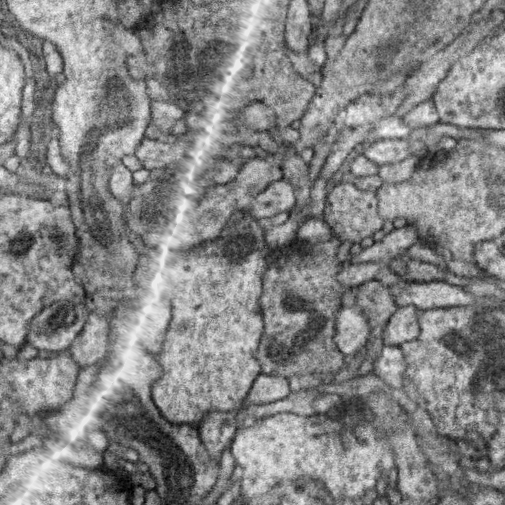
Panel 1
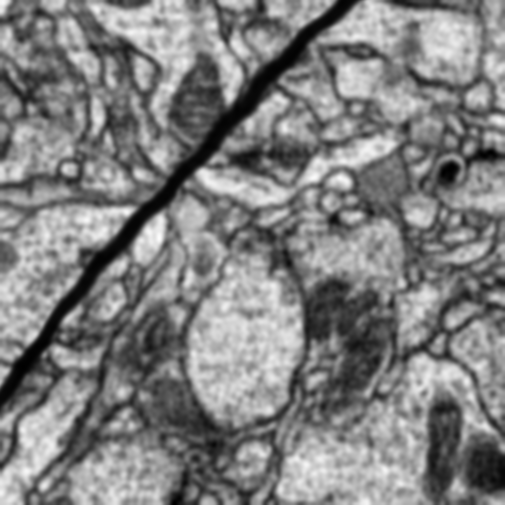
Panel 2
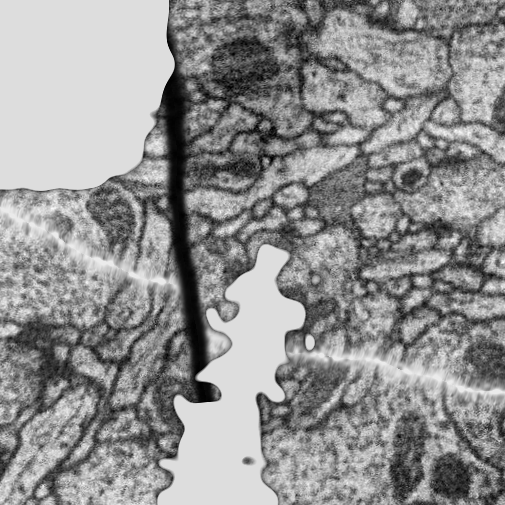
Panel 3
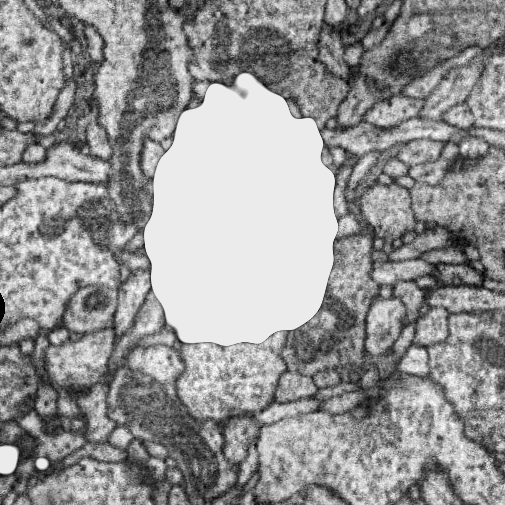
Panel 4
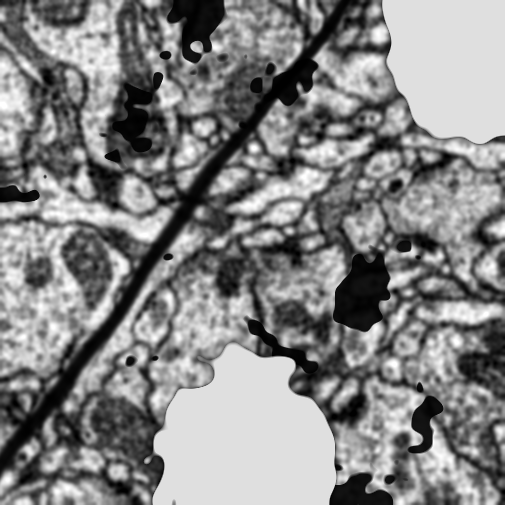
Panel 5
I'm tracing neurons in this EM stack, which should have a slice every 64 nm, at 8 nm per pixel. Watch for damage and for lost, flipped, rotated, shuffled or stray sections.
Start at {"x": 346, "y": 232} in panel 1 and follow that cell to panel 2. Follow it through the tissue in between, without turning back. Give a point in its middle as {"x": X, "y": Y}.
{"x": 420, "y": 211}

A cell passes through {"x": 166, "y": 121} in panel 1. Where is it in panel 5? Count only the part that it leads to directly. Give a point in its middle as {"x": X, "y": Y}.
{"x": 206, "y": 125}

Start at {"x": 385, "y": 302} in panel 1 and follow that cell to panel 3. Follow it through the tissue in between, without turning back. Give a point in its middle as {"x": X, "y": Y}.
{"x": 396, "y": 288}

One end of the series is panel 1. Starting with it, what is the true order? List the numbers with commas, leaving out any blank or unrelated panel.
1, 4, 5, 3, 2

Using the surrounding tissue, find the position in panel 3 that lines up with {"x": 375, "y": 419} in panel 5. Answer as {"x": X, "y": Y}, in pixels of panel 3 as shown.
{"x": 386, "y": 410}

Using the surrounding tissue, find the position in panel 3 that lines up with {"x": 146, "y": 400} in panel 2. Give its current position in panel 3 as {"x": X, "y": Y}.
{"x": 154, "y": 400}

